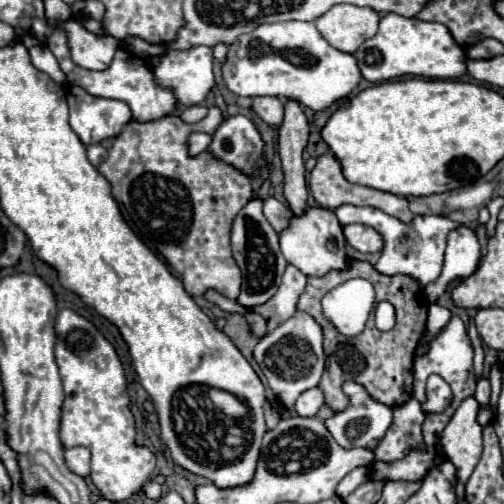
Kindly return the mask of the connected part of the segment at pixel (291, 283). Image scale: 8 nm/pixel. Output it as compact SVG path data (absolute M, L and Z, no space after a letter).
M288 265L288 269L284 271L282 285L280 285L278 293L274 295L274 299L270 299L270 303L264 303L262 307L250 307L250 309L238 307L236 301L226 299L226 297L218 295L216 291L208 291L204 297L228 313L246 315L248 323L252 325L252 331L258 337L262 337L262 335L270 333L278 323L282 323L290 315L294 315L298 297L302 295L304 287L306 287L306 275L302 275L302 271L298 271L294 265Z

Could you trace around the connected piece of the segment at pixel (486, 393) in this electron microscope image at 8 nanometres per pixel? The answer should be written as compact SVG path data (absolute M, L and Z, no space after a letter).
M486 377L478 379L474 397L476 397L476 401L478 401L482 407L486 407L486 405L488 405L488 399L490 399L490 381L488 381Z

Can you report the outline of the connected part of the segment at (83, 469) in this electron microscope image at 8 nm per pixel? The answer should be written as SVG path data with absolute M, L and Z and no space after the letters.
M72 447L66 449L66 465L72 473L80 475L80 477L88 477L90 475L90 451L86 447Z

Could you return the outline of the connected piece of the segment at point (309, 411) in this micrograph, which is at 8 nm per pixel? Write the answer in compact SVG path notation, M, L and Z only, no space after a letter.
M320 387L308 389L304 391L298 399L296 399L296 415L300 417L314 417L318 413L318 409L324 405L324 393L320 391Z

